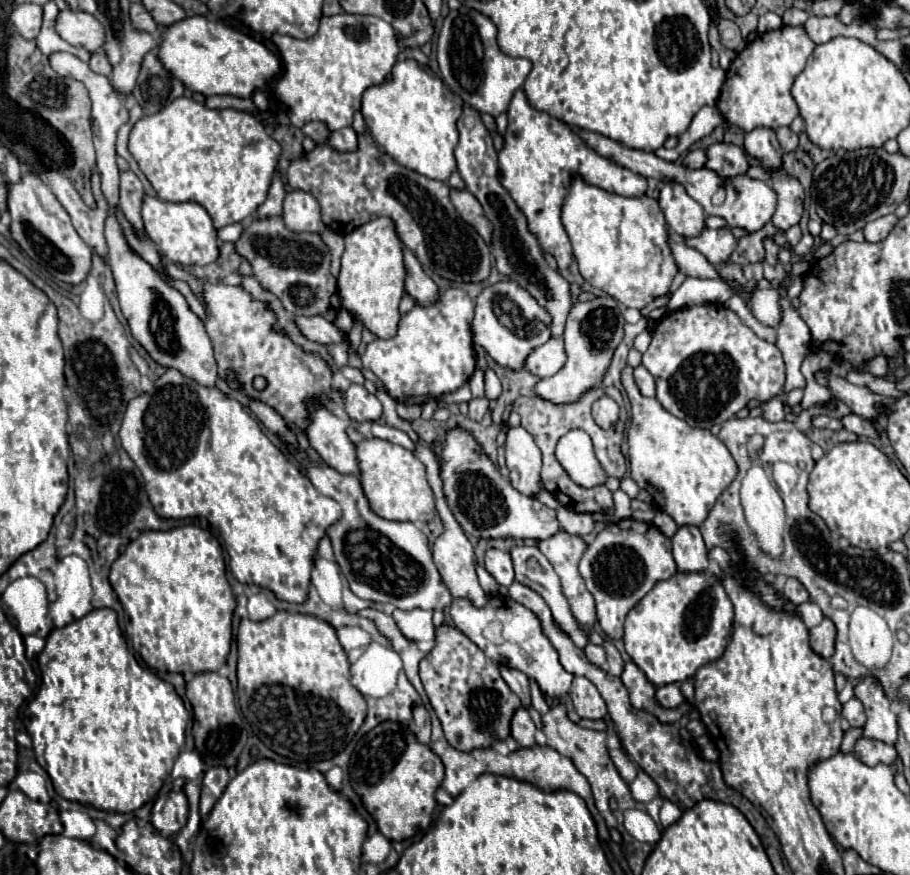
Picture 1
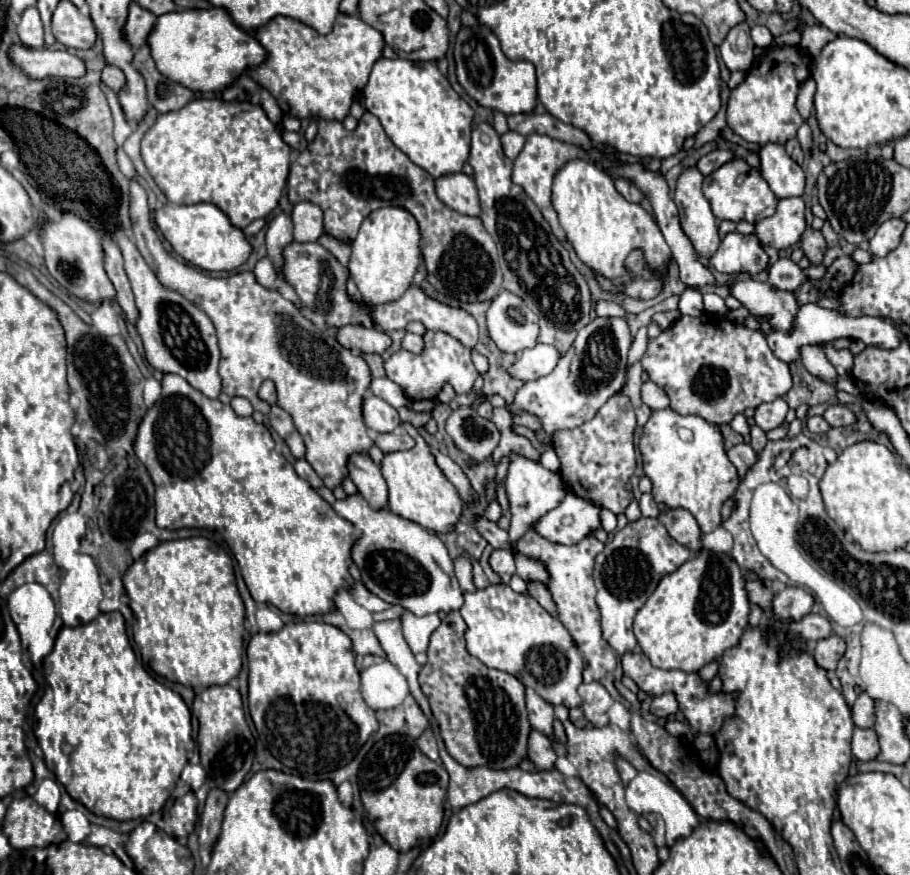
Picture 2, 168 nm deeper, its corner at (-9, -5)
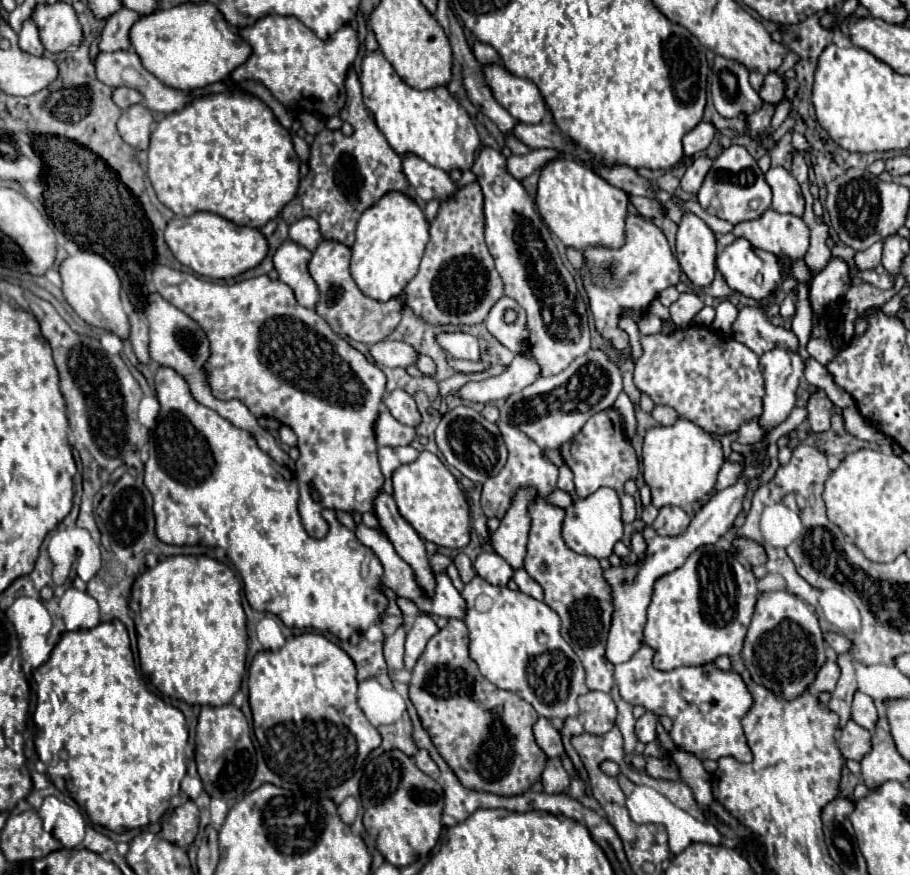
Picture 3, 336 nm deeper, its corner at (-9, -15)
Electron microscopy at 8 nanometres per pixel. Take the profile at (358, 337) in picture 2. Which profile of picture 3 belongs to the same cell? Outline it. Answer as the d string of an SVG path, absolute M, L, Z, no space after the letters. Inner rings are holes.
M382 340L380 344L370 346L370 354L380 366L400 366L400 368L414 366L420 356L414 350L414 346L396 340Z

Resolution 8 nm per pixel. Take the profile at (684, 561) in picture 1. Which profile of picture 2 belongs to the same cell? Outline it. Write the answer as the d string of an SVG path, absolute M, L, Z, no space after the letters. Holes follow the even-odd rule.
M666 506L660 508L662 512L658 520L666 526L668 534L692 552L702 550L702 532L696 518L692 518L692 514L688 514L686 510L668 510Z

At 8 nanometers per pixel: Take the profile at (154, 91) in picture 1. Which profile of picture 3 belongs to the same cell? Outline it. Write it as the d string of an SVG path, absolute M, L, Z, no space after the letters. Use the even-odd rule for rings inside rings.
M120 50L120 52L112 52L112 54L106 54L106 52L100 52L94 60L94 66L96 66L96 76L100 82L104 82L106 86L112 86L112 88L118 88L118 86L126 86L126 88L134 88L138 90L142 96L144 96L144 104L150 108L150 110L156 110L156 112L174 112L174 110L180 110L184 108L190 100L194 100L190 94L186 92L180 92L180 90L172 90L168 86L164 86L156 76L152 76L140 62L138 54L132 52L132 50Z

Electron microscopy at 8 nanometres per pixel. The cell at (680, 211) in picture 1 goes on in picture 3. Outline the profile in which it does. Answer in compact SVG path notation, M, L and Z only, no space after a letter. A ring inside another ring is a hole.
M686 212L678 226L676 256L682 272L694 286L708 286L716 272L716 238L708 224Z

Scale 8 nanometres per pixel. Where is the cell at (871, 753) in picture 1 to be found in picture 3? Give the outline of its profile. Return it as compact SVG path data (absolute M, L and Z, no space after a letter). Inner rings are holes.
M848 720L848 724L840 730L838 748L844 758L852 758L860 762L872 748L870 740L872 740L872 734L868 730L858 726L854 720Z

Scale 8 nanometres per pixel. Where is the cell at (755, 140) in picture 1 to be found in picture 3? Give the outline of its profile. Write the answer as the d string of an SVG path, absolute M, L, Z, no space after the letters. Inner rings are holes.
M772 166L766 172L766 180L774 192L772 210L776 210L780 214L794 214L794 216L804 214L804 202L800 196L800 186L796 184L794 176L786 168Z

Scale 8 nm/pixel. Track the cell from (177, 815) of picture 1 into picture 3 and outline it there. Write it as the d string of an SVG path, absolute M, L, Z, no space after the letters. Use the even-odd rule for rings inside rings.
M188 800L186 804L178 806L172 816L162 824L162 838L166 838L168 842L180 846L180 848L188 848L196 834L198 834L198 824L200 824L200 818L198 818L198 808L192 800Z

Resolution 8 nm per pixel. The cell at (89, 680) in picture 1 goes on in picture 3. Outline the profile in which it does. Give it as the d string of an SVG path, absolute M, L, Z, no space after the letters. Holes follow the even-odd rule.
M110 620L110 622L100 622L96 628L90 630L76 630L76 632L64 632L60 642L54 646L48 662L44 662L40 668L34 670L33 678L38 684L36 696L38 696L38 704L34 711L34 723L38 728L38 734L34 740L34 746L40 760L48 764L48 772L46 776L52 780L52 784L64 792L70 794L76 804L88 814L88 818L94 824L100 824L112 832L126 832L126 830L134 830L134 828L142 828L148 826L152 822L158 822L169 808L170 798L180 793L180 784L184 774L187 773L186 760L194 757L194 746L188 742L188 729L184 714L180 710L176 710L174 706L164 704L162 698L158 698L156 694L152 694L142 676L138 671L132 650L130 650L130 640L128 640L128 632L126 626L120 620Z

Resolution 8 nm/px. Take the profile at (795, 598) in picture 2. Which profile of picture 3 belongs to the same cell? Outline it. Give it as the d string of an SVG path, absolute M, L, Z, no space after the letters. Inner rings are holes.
M790 592L760 594L744 638L742 660L748 676L756 684L770 688L784 700L802 696L826 662L826 642L822 638L816 614L802 598Z

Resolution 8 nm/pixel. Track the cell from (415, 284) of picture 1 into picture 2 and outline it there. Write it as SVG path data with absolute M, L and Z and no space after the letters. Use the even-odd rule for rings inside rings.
M412 284L406 294L396 300L396 302L390 302L390 304L384 304L384 306L374 306L372 308L372 320L378 328L382 328L384 332L388 330L400 330L400 328L406 328L408 322L412 320L418 320L422 322L428 330L444 330L446 334L452 334L454 338L458 338L464 346L468 348L474 348L478 344L478 322L474 320L474 316L470 316L466 310L462 308L454 308L454 306L448 306L444 302L438 302L436 298L430 298L418 284Z

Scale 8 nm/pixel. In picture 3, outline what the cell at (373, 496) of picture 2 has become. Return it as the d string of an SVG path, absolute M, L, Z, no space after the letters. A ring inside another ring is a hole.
M380 492L374 500L374 514L380 522L380 526L386 530L388 540L392 542L394 550L402 560L410 564L414 570L414 578L418 586L422 588L424 596L430 598L436 588L436 578L432 574L432 568L428 564L428 554L424 548L424 540L418 536L418 532L400 516L398 506L392 496L386 492Z

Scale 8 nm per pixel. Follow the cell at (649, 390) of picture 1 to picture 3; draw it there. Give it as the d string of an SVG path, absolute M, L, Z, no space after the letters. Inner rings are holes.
M656 406L652 412L652 418L662 426L672 426L678 420L678 412L670 406Z

